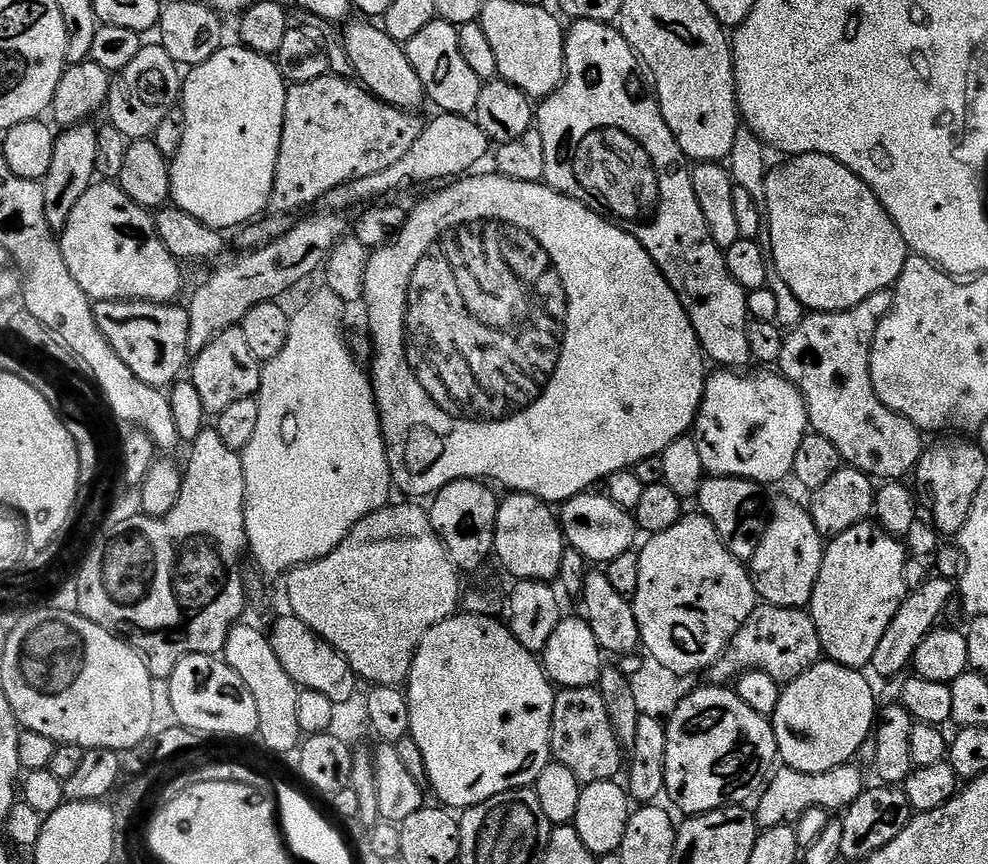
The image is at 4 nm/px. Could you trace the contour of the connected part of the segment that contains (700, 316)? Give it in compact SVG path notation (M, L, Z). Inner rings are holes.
M577 20L567 29L564 38L564 80L560 84L557 92L551 92L539 101L538 107L534 112L534 127L542 134L542 143L546 150L546 174L543 183L556 192L561 192L564 196L574 198L578 202L585 204L594 214L605 216L612 224L618 225L622 230L626 230L654 258L658 270L666 278L668 285L678 294L686 314L690 318L690 326L694 326L694 334L700 343L700 350L704 353L709 361L712 360L724 370L744 370L747 364L753 363L750 354L750 341L746 339L746 330L748 329L749 314L746 306L748 293L730 274L730 270L724 261L724 252L714 242L714 238L708 229L706 218L702 214L702 206L698 206L698 198L694 198L694 186L692 185L692 173L690 171L689 161L686 159L683 150L678 146L670 126L662 118L660 104L656 101L655 95L651 91L644 89L644 84L640 81L640 72L642 76L642 65L637 57L636 52L626 42L626 38L620 33L619 27L612 24L603 24L602 22L590 22L589 20Z

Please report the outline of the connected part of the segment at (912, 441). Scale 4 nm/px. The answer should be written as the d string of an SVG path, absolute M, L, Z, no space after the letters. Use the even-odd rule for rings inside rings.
M878 290L878 294L870 294L870 298L866 298L866 302L858 302L858 306L854 306L850 310L842 310L841 312L814 312L809 311L805 315L804 320L798 327L791 329L785 335L782 342L782 354L780 355L780 362L778 365L779 375L786 377L793 386L800 391L804 399L804 405L808 411L808 423L811 431L815 435L828 439L834 446L834 450L838 450L841 461L847 467L857 468L880 482L887 482L890 480L903 481L904 475L911 473L915 469L916 464L920 460L926 449L925 437L922 435L920 429L915 428L906 418L902 418L894 410L890 410L887 406L880 401L878 394L872 385L872 375L870 374L870 354L872 353L872 339L878 330L878 326L882 322L882 318L886 318L886 314L892 308L892 292L889 290Z

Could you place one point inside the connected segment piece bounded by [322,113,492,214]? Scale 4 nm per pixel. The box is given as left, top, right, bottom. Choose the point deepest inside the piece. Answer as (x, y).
(450, 146)

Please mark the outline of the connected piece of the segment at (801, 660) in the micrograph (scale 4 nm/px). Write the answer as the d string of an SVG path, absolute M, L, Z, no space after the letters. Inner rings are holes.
M761 603L752 611L750 618L742 622L738 634L734 634L734 638L728 643L728 649L716 659L706 676L707 679L712 679L709 681L713 685L724 686L735 681L744 672L765 672L783 686L806 674L806 670L820 663L821 659L818 630L805 609Z

